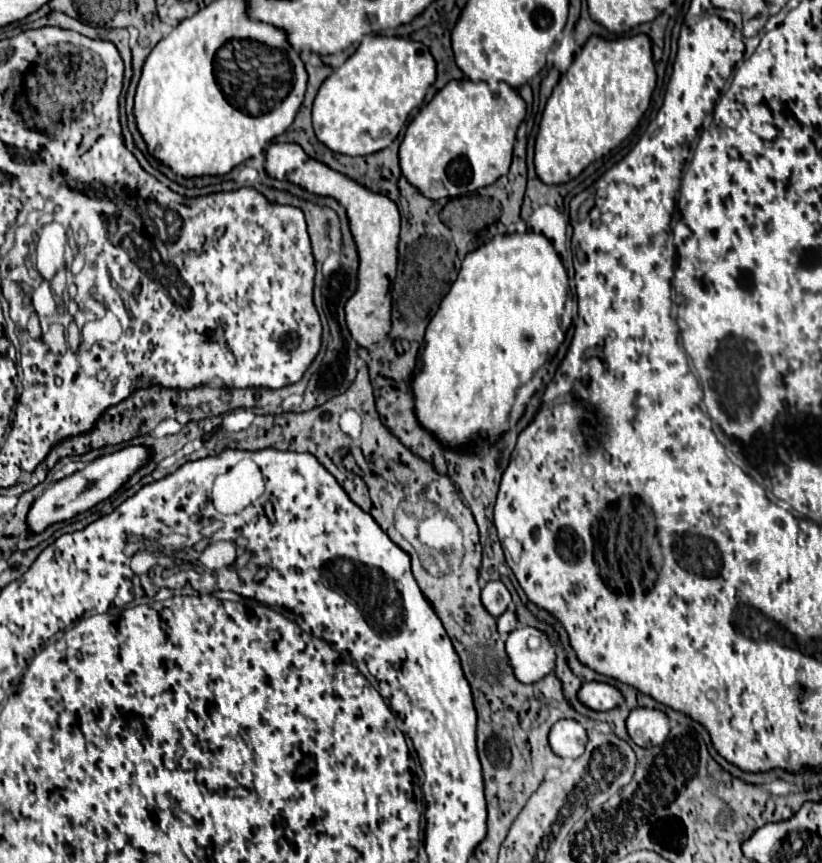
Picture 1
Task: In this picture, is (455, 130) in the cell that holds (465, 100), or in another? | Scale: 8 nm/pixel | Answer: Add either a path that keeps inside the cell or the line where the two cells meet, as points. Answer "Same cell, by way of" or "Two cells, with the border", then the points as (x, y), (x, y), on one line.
Same cell, by way of (461, 112)

